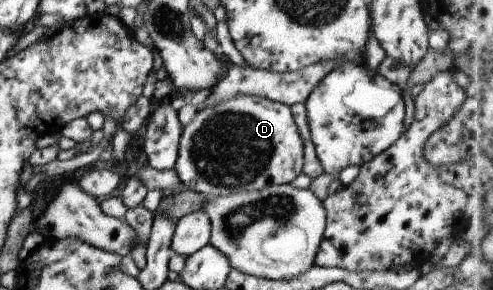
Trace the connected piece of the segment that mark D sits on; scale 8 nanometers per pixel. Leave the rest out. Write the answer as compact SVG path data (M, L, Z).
M239 95L213 107L200 108L193 121L182 126L177 161L173 171L186 189L205 196L226 196L262 190L266 186L291 184L303 171L304 143L291 106L258 95Z

